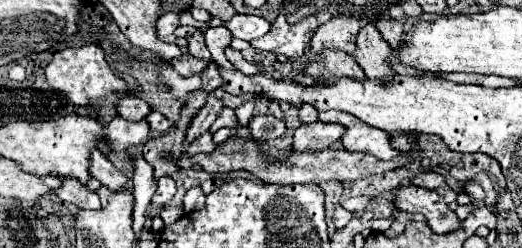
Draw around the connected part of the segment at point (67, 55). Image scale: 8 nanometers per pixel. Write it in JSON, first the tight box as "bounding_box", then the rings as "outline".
{"bounding_box":[45,43,129,105],"outline":[[[93,43],[85,47],[69,47],[55,53],[53,61],[45,69],[45,77],[55,91],[67,95],[75,105],[89,105],[109,93],[129,93],[127,83],[111,71],[105,59],[105,51]]]}

